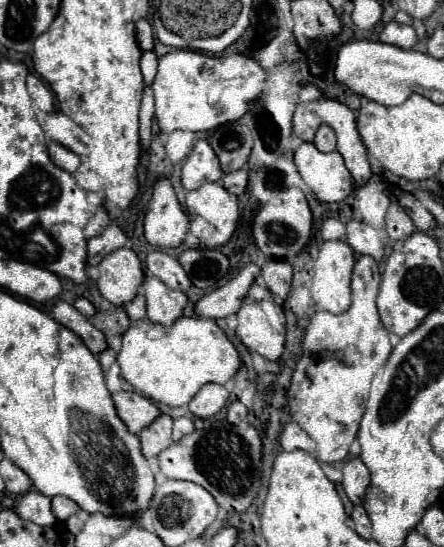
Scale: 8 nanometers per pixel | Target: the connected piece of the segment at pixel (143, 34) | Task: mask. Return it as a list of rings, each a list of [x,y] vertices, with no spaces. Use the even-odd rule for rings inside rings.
[[[139,21],[137,23],[137,45],[139,45],[139,49],[143,53],[153,51],[153,43],[155,43],[155,39],[153,39],[151,25],[147,21]]]

